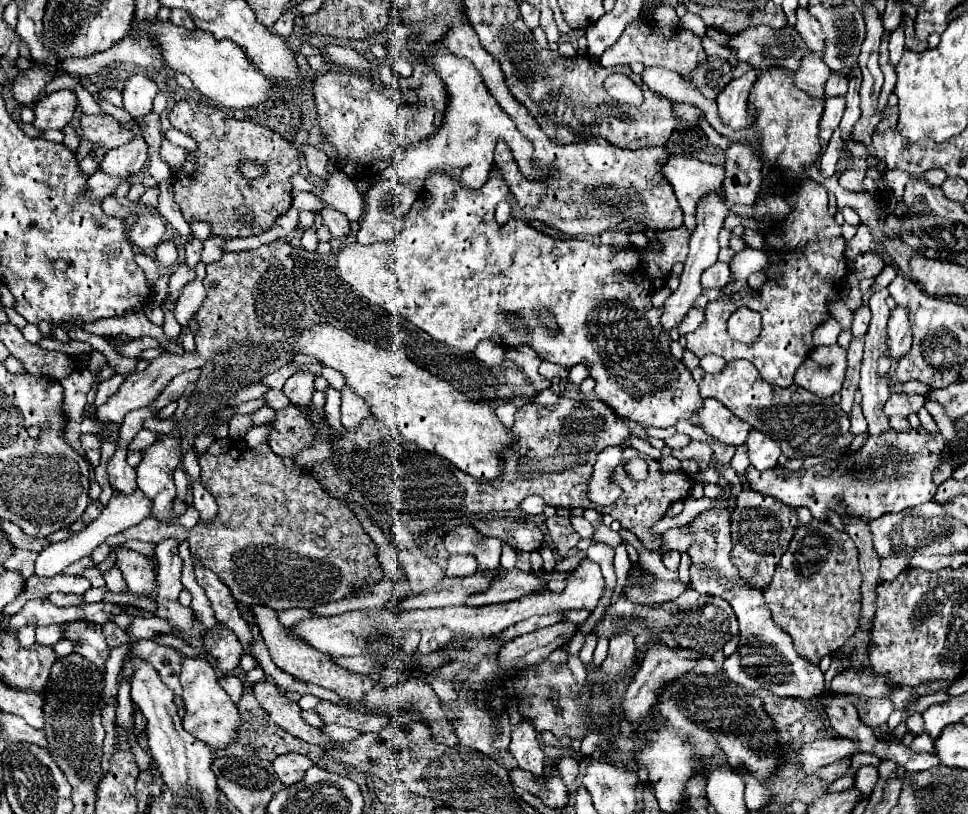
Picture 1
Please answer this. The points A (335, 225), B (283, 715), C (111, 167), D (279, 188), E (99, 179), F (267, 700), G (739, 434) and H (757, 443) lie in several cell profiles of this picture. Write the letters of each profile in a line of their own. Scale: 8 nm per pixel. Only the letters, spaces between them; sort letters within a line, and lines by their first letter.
A
B F
C
D
E
G
H

